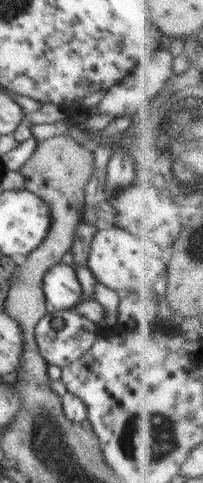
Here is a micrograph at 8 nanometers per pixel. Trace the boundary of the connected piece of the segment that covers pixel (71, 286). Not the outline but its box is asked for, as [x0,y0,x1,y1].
[42,263,83,311]

